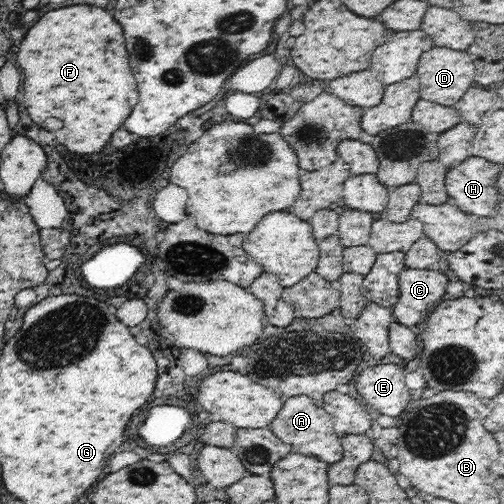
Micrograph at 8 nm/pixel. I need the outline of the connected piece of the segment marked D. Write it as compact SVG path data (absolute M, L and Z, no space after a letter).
M435 46L422 53L418 61L416 76L420 81L419 98L452 107L453 104L462 100L467 90L472 87L475 73L475 64L470 53Z

